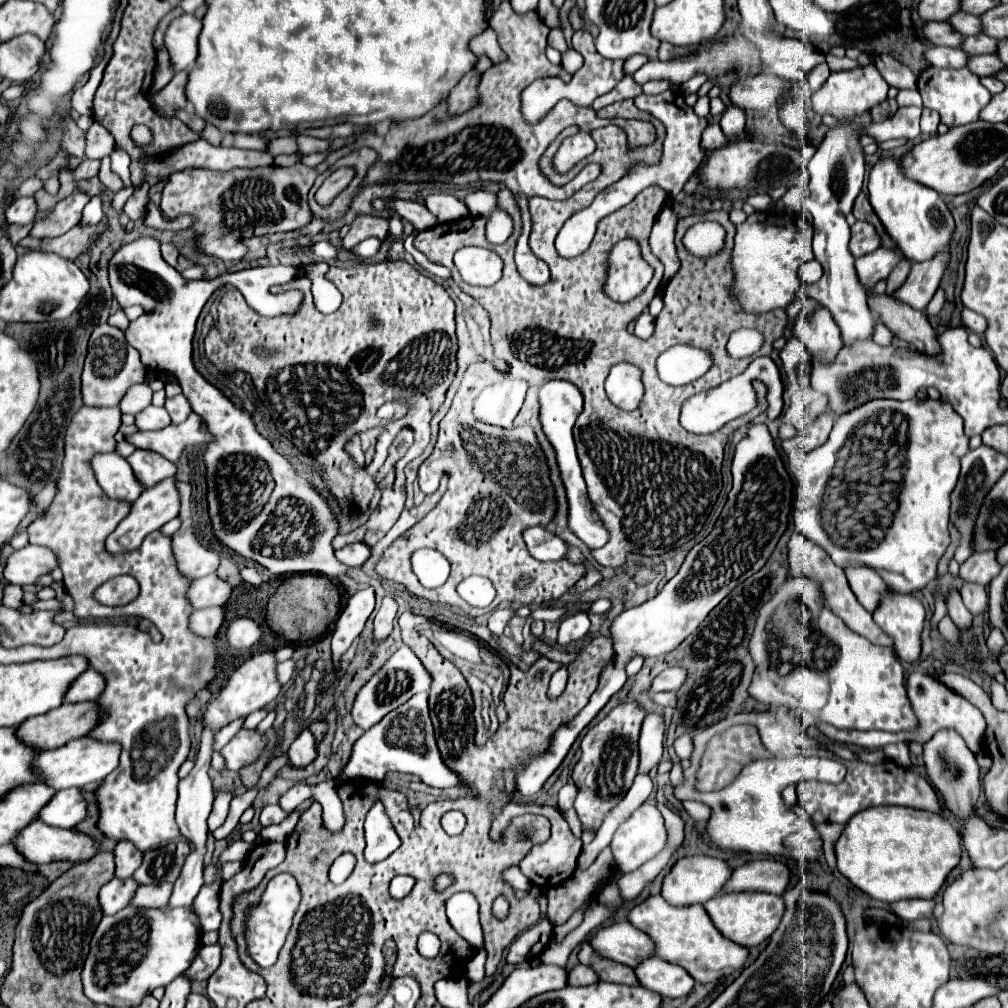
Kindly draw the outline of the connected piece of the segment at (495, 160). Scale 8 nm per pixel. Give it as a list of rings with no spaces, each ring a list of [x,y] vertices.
[[[501,2],[499,8],[491,14],[489,18],[489,26],[495,30],[497,34],[497,40],[499,40],[499,46],[501,50],[507,54],[507,62],[501,62],[501,64],[495,64],[491,66],[483,76],[481,76],[481,82],[479,82],[479,104],[471,110],[471,112],[465,112],[463,116],[457,116],[457,118],[449,118],[443,110],[445,110],[445,104],[441,102],[437,108],[433,108],[431,112],[427,112],[425,116],[417,118],[417,120],[405,120],[401,126],[397,126],[397,122],[389,128],[387,134],[379,136],[367,136],[365,140],[359,142],[359,146],[369,146],[377,152],[377,162],[369,166],[367,170],[367,184],[363,186],[371,186],[371,184],[377,184],[377,182],[407,182],[407,184],[413,184],[413,182],[445,182],[445,184],[457,184],[457,186],[465,186],[465,184],[473,184],[477,180],[493,180],[493,182],[503,182],[507,188],[511,188],[511,192],[517,196],[517,203],[522,217],[521,236],[517,240],[517,246],[515,246],[515,264],[517,264],[517,272],[521,274],[523,280],[527,280],[529,284],[533,286],[543,286],[547,284],[549,280],[549,268],[543,260],[539,260],[531,248],[529,248],[529,236],[531,233],[531,216],[528,209],[528,201],[531,196],[543,196],[543,198],[549,198],[549,200],[567,200],[569,196],[573,196],[577,190],[581,190],[587,182],[595,180],[601,172],[599,172],[599,164],[587,164],[585,170],[573,180],[569,182],[565,188],[557,188],[553,186],[541,172],[539,172],[539,158],[541,154],[545,152],[545,148],[557,138],[557,134],[561,130],[565,130],[567,126],[571,124],[599,124],[599,126],[607,126],[607,124],[617,124],[621,126],[625,132],[627,132],[627,138],[629,138],[629,146],[631,148],[641,148],[641,146],[647,146],[651,144],[651,140],[655,140],[655,128],[651,122],[645,122],[645,120],[625,120],[625,118],[613,118],[613,120],[599,120],[595,116],[595,110],[593,108],[581,108],[581,106],[575,106],[573,102],[569,100],[561,100],[541,122],[529,126],[523,122],[523,116],[519,112],[519,94],[525,86],[529,86],[535,78],[545,78],[545,76],[557,76],[561,78],[563,82],[569,82],[571,76],[561,68],[561,66],[553,66],[547,56],[545,56],[545,48],[547,48],[547,34],[549,34],[549,28],[543,24],[543,20],[539,18],[539,14],[535,10],[519,16],[515,12],[511,12],[511,6],[509,2]]]

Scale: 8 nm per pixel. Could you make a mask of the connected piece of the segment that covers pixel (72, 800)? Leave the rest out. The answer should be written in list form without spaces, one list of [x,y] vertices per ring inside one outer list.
[[[67,788],[67,790],[59,790],[39,810],[39,818],[49,826],[73,828],[85,818],[85,812],[87,812],[87,802],[83,800],[81,790]]]

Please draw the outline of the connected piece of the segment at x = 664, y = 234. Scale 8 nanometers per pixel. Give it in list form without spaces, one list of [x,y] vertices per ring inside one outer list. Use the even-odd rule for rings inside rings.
[[[663,208],[653,224],[653,232],[649,236],[649,248],[651,252],[663,262],[665,266],[665,274],[663,274],[663,284],[669,282],[677,270],[679,270],[679,258],[675,252],[675,224],[677,224],[679,216],[671,210],[671,208]]]

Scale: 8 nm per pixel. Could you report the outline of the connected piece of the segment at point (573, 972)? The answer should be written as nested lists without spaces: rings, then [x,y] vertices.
[[[577,964],[575,968],[571,968],[567,972],[567,984],[569,986],[587,986],[587,984],[593,984],[593,982],[597,982],[597,976],[589,966]]]

